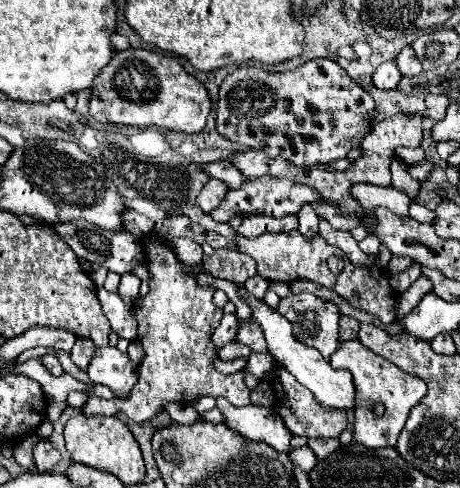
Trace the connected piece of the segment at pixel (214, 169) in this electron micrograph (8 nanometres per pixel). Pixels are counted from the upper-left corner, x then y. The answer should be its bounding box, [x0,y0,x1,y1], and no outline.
[204,160,246,188]

